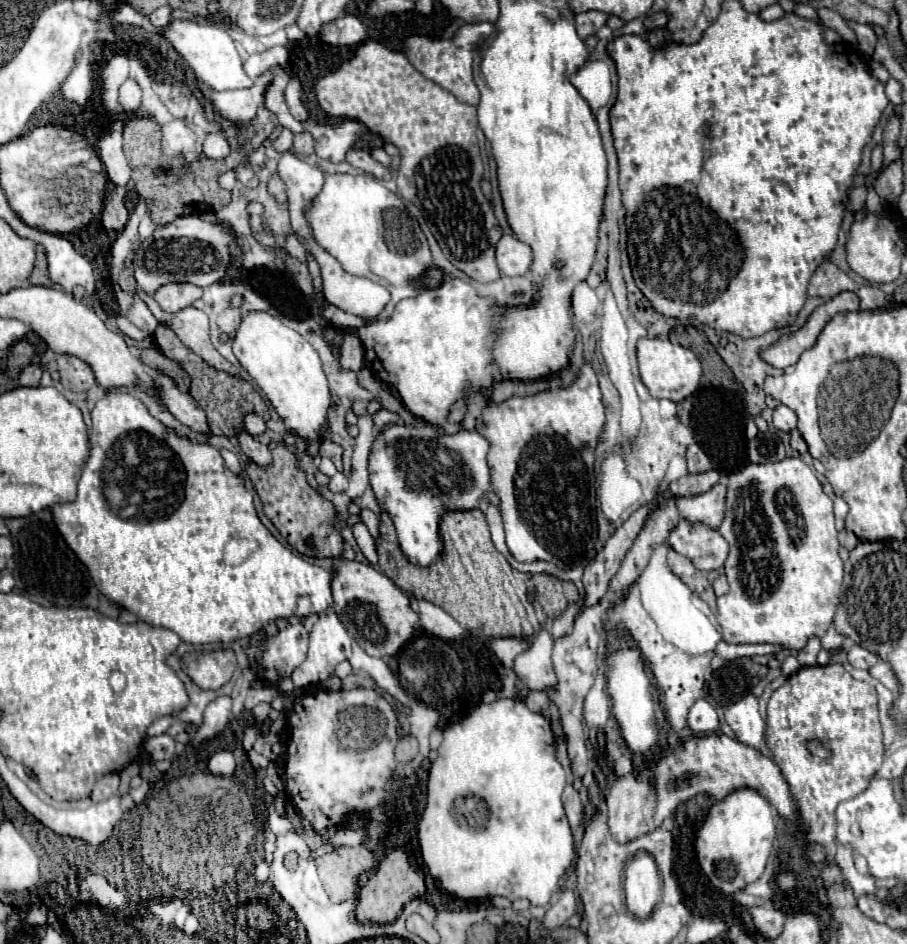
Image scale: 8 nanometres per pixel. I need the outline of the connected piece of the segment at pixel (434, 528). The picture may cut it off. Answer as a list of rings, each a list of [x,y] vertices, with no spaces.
[[[466,429],[450,437],[438,435],[438,439],[374,439],[368,463],[370,485],[382,509],[392,517],[400,547],[412,563],[430,565],[440,555],[438,523],[444,509],[478,507],[482,493],[490,487],[486,453],[488,441]]]

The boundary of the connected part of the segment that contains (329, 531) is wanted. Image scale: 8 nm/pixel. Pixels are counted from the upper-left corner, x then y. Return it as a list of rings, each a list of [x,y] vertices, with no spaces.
[[[272,441],[268,445],[274,461],[268,467],[248,461],[246,473],[258,491],[266,517],[276,525],[282,537],[306,557],[340,557],[342,555],[342,535],[336,527],[336,507],[332,501],[322,499],[322,495],[312,489],[306,481],[306,473],[298,469],[296,455],[288,449],[284,441]]]

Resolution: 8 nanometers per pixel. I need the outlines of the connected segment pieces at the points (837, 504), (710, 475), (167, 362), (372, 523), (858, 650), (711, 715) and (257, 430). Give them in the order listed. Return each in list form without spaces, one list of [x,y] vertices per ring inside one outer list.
[[[832,497],[832,503],[834,503],[834,515],[836,515],[836,529],[842,531],[844,529],[844,519],[846,519],[846,513],[848,513],[848,503],[842,499],[842,497]]]
[[[710,469],[704,473],[694,473],[694,475],[684,475],[676,483],[672,481],[668,487],[666,495],[676,495],[676,497],[688,497],[696,493],[704,493],[704,489],[710,489],[716,481],[720,481],[720,471]]]
[[[142,349],[142,357],[140,359],[144,361],[144,365],[168,373],[184,393],[190,389],[190,375],[176,361],[164,357],[158,349]]]
[[[362,509],[360,517],[362,517],[362,523],[368,527],[368,531],[372,533],[372,537],[374,537],[374,539],[378,539],[378,537],[380,537],[380,531],[378,531],[380,519],[378,519],[378,515],[374,515],[370,509]]]
[[[854,645],[850,651],[848,651],[848,663],[854,667],[854,669],[870,669],[874,667],[878,661],[878,655],[860,647],[860,645]]]
[[[698,699],[688,713],[688,727],[694,733],[712,733],[718,729],[718,715],[716,709],[706,701]]]
[[[248,413],[248,415],[244,417],[244,427],[246,427],[254,437],[258,437],[260,433],[266,431],[264,419],[262,419],[260,415],[256,415],[256,413]]]

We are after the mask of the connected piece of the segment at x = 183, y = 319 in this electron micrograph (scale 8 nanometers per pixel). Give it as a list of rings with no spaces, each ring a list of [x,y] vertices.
[[[136,291],[138,297],[142,297],[146,301],[146,305],[150,307],[150,311],[154,313],[154,317],[160,323],[166,323],[168,327],[172,327],[172,331],[178,335],[178,339],[192,349],[196,355],[200,355],[208,365],[226,371],[230,375],[238,375],[238,369],[226,361],[212,345],[210,341],[210,323],[208,323],[208,315],[196,307],[186,307],[178,313],[166,313],[150,295]]]

